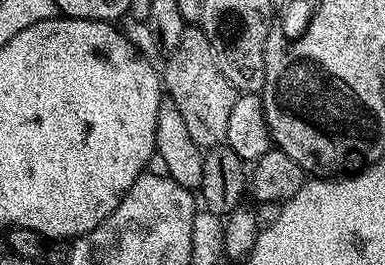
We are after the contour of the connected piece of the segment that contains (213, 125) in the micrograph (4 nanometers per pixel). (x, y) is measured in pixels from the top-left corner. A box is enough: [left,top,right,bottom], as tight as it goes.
[164,25,239,149]

